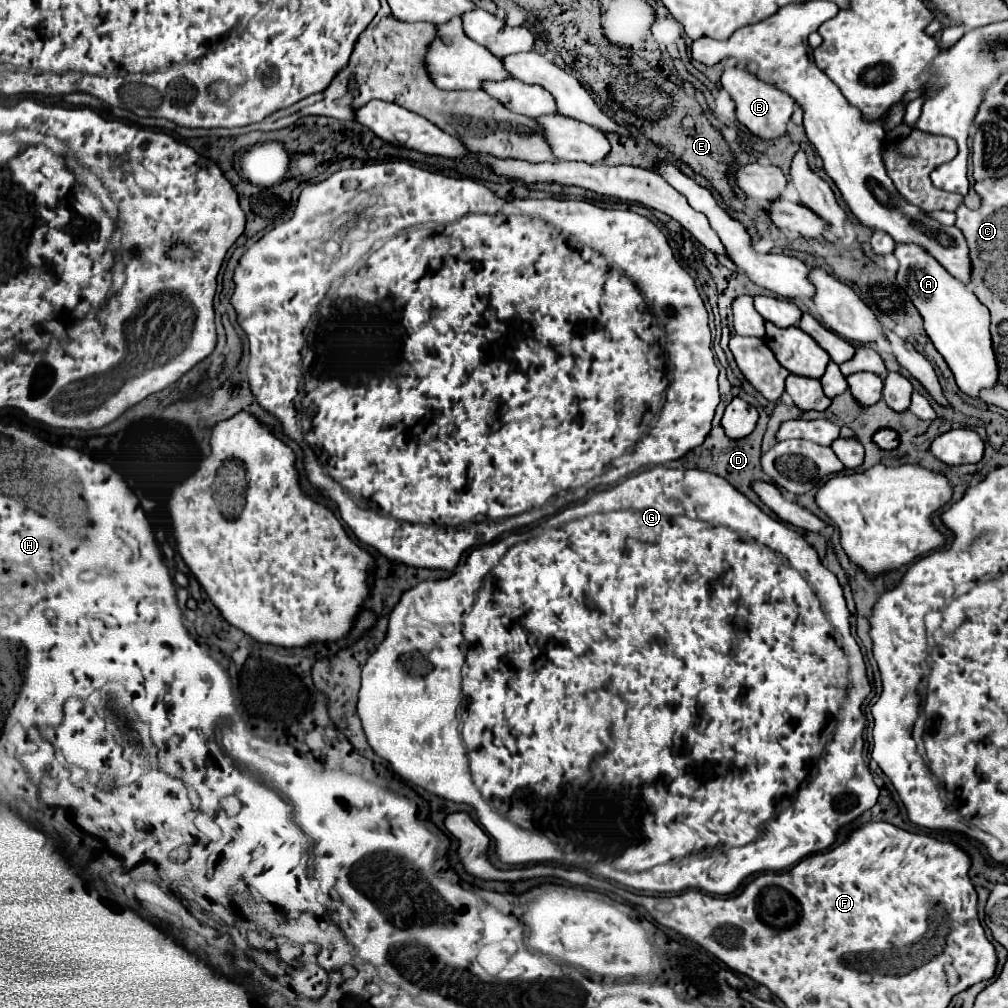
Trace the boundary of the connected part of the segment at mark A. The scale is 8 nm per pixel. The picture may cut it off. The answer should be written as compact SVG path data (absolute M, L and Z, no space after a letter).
M897 243L895 257L899 259L897 281L907 283L907 295L919 309L925 321L925 331L951 367L959 389L971 397L979 397L979 389L995 385L997 377L995 353L989 335L989 309L965 283L955 279L923 247L915 243Z

